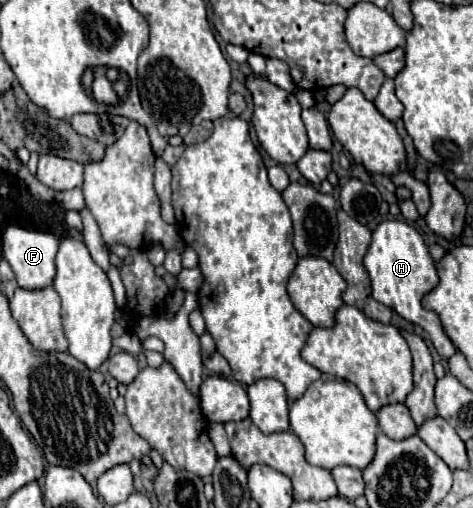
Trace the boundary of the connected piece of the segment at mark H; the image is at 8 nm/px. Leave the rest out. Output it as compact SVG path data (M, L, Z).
M399 219L383 221L373 231L373 243L363 259L363 265L371 277L373 297L379 303L395 309L403 319L407 319L415 325L421 325L431 335L433 347L437 349L437 353L443 359L449 359L457 351L455 345L443 333L437 313L423 309L423 305L421 305L423 295L429 293L431 289L435 289L435 285L439 283L439 277L435 271L435 261L431 259L427 245L423 243L423 237L405 221L399 221Z

